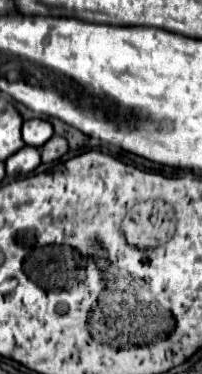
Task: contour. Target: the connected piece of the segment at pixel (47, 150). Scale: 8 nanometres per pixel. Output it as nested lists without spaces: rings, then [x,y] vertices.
[[[53,136],[41,146],[41,160],[43,162],[53,162],[59,160],[67,152],[67,140],[63,136]]]

